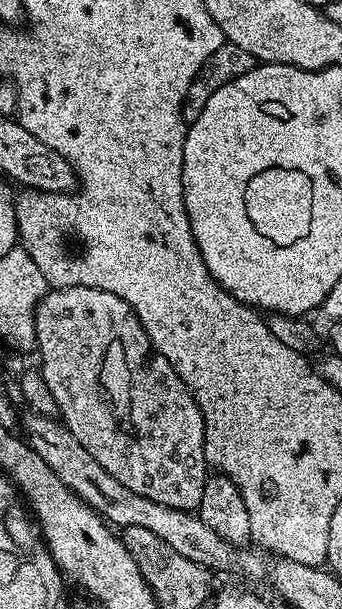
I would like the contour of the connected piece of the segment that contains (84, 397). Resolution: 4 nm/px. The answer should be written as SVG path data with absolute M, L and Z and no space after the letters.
M63 286L50 289L39 300L35 312L35 332L37 333L36 349L41 350L40 372L48 387L51 388L57 405L56 413L71 432L71 436L75 436L75 440L79 440L79 444L83 444L83 448L87 448L87 452L91 452L91 456L95 456L95 460L99 460L99 464L103 464L103 468L111 472L115 480L131 488L131 492L139 492L139 496L147 496L147 500L155 500L155 504L167 504L167 508L196 511L203 500L203 488L207 477L205 421L199 404L191 396L191 392L185 387L175 368L171 368L169 361L151 344L147 332L139 324L136 312L123 300L119 300L115 292L103 292L99 288L86 286Z

